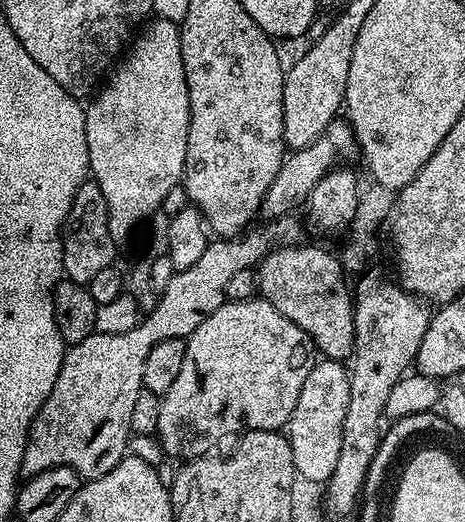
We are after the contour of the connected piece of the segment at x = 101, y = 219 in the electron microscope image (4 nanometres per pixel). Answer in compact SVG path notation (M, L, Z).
M85 181L74 193L74 201L70 205L70 213L62 228L64 241L64 275L70 281L87 285L94 281L94 276L102 269L113 266L116 260L116 247L118 240L112 236L106 197L102 197L102 189L94 181Z

